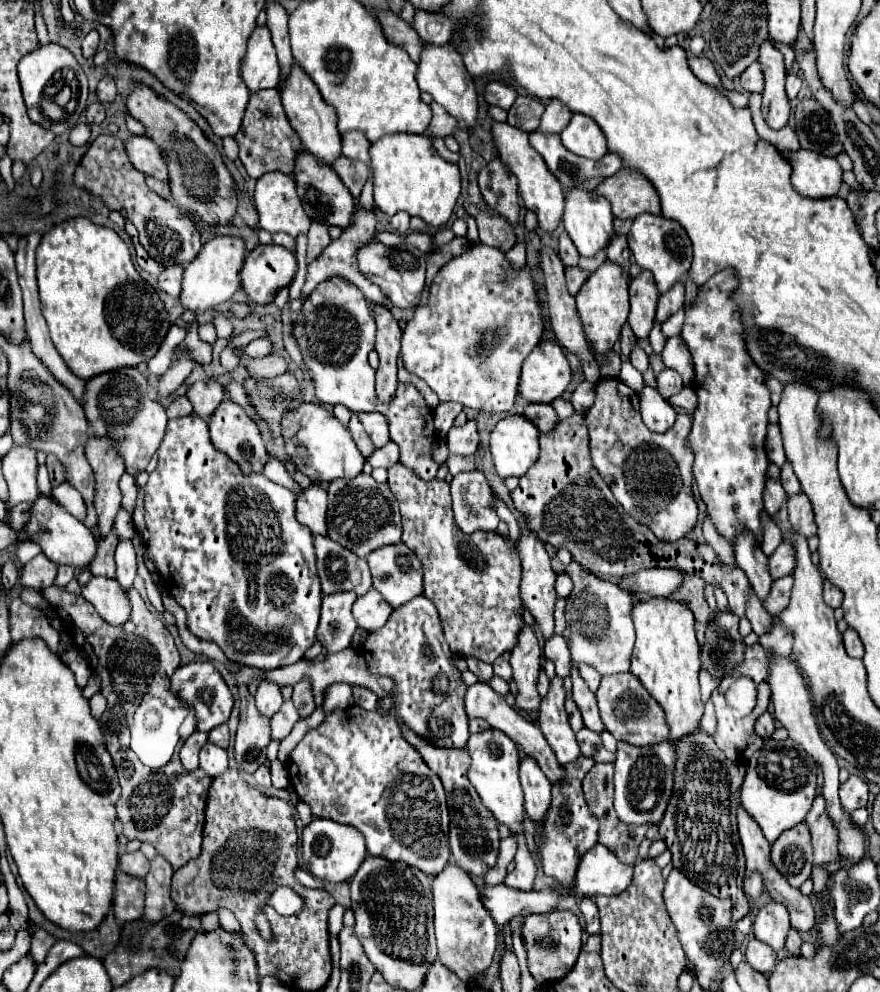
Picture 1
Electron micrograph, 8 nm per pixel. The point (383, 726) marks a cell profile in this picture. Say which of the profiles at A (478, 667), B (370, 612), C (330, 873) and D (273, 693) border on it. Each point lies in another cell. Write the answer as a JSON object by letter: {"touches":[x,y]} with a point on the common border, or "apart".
{"A":"apart","B":"apart","C":{"touches":[346,823]},"D":"apart"}

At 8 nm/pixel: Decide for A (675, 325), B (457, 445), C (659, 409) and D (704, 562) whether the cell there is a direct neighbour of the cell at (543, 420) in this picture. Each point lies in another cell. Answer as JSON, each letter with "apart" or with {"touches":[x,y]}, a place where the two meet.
{"A":"apart","B":"apart","C":"apart","D":{"touches":[551,426]}}

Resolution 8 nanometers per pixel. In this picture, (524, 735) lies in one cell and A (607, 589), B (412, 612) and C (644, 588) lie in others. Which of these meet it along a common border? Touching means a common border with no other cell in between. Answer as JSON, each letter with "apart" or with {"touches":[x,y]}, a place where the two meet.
{"A":"apart","B":{"touches":[464,706]},"C":"apart"}

